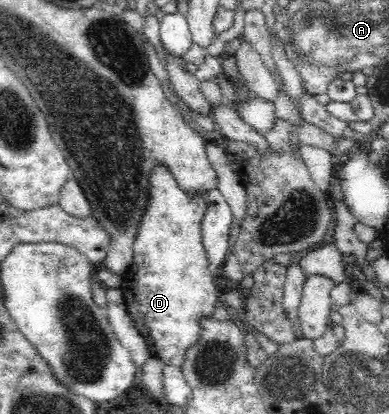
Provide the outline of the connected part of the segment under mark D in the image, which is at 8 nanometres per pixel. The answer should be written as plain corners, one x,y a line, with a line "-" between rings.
165,166
155,167
150,176
150,203
146,206
133,243
132,265
127,269
121,285
130,321
143,336
151,355
176,368
182,366
186,350
200,338
202,321
212,318
217,302
217,285
213,272
209,270
206,250
202,245
201,222
206,207
204,194
198,194
194,198
186,196

